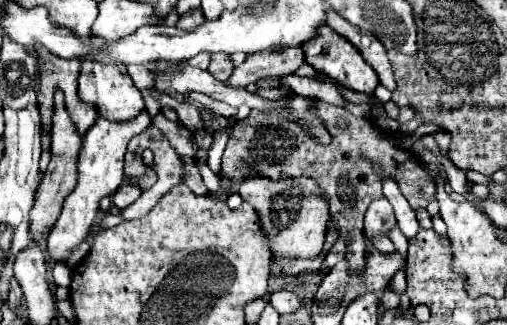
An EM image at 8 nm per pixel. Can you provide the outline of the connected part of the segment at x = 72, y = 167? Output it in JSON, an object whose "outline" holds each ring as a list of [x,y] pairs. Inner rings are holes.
{"outline":[[[56,88],[54,114],[52,114],[52,160],[48,164],[46,174],[42,176],[34,208],[30,212],[30,240],[36,240],[36,242],[42,240],[50,232],[54,222],[58,220],[64,198],[76,186],[76,164],[78,164],[80,148],[82,148],[82,136],[76,132],[76,126],[72,126],[72,120],[68,116],[66,106],[64,106],[64,94],[60,92],[60,88]]]}

